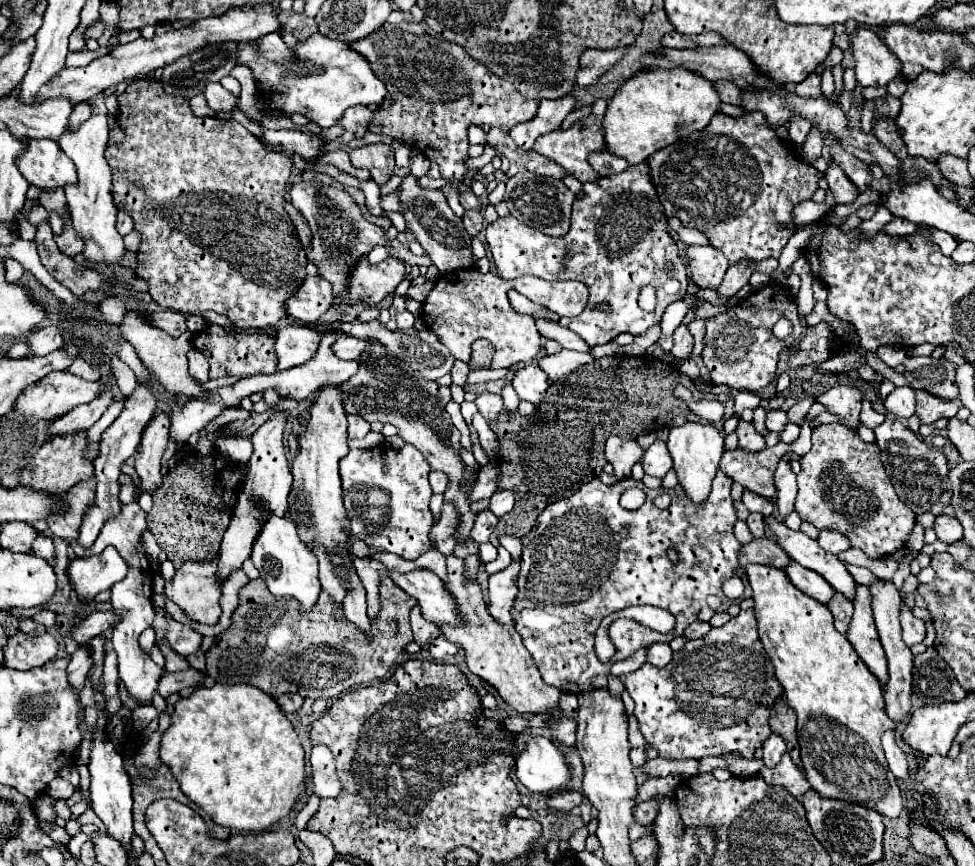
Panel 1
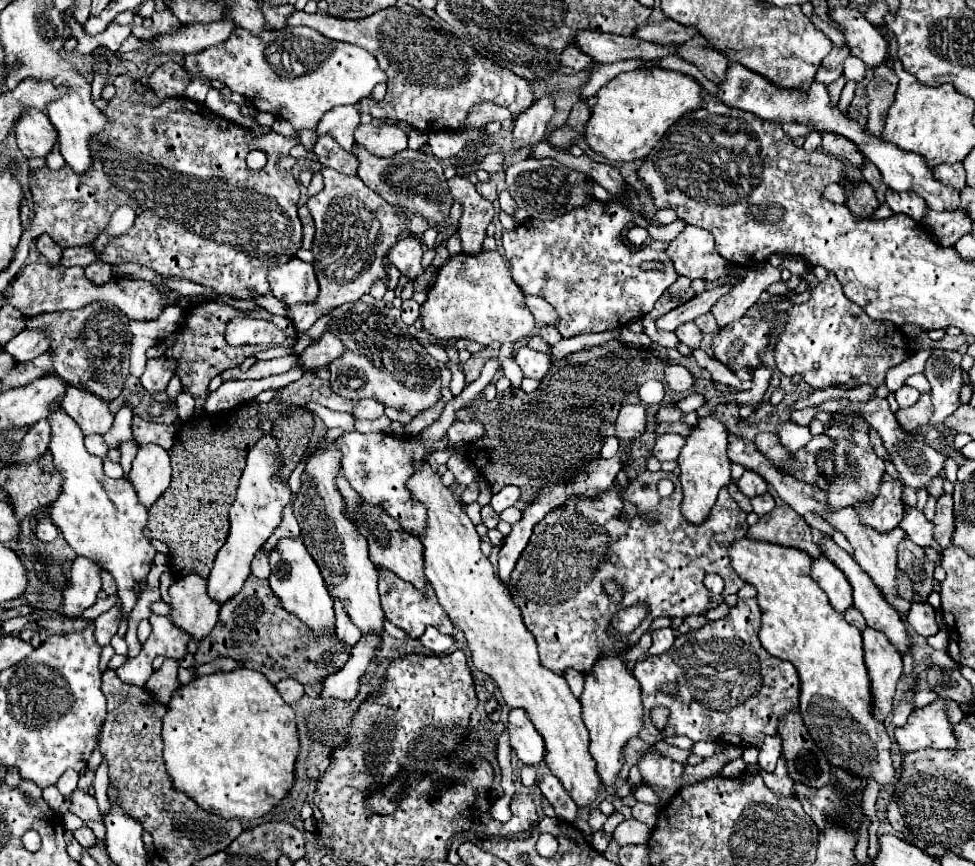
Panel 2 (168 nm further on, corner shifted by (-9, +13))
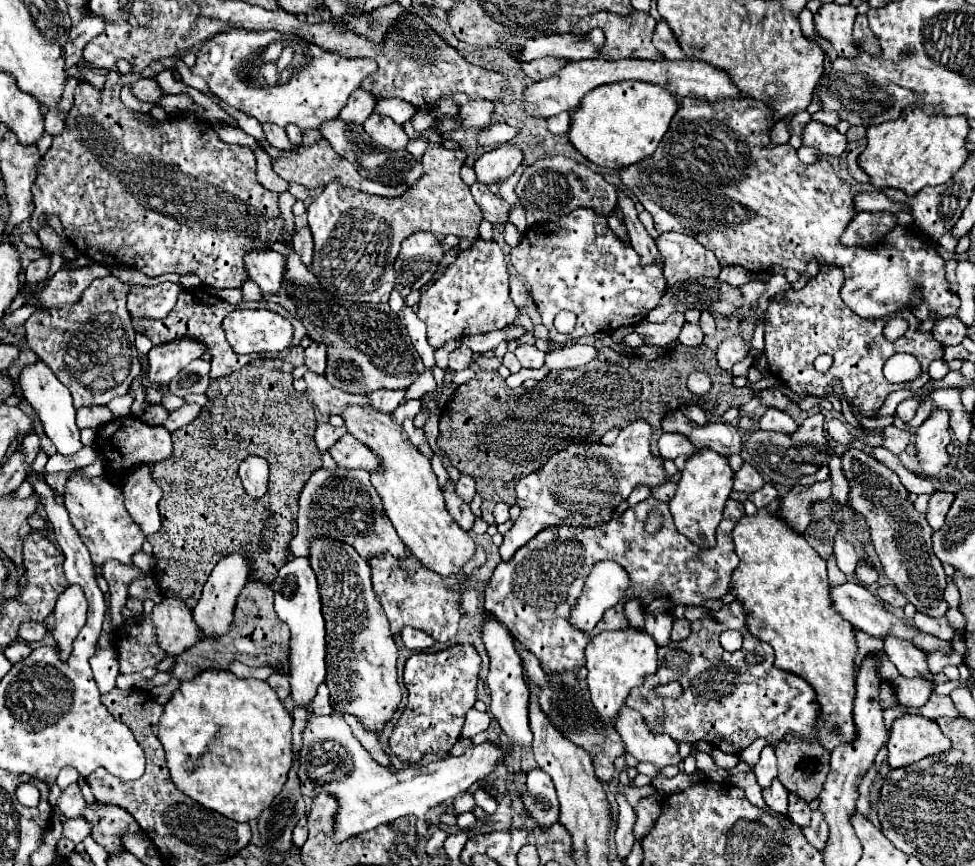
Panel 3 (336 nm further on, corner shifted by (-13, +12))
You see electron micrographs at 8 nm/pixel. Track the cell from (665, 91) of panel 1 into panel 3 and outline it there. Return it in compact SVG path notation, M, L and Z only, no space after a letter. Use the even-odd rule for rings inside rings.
M641 81L601 85L587 93L571 113L569 141L587 161L599 167L623 169L643 157L649 157L657 149L677 107L677 99L665 89L659 89L659 85Z

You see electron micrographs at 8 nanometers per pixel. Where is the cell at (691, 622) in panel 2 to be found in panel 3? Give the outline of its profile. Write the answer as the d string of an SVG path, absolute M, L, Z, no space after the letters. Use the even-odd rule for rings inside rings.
M675 619L673 633L671 633L671 641L683 641L683 639L689 637L689 633L691 633L689 621L687 619Z

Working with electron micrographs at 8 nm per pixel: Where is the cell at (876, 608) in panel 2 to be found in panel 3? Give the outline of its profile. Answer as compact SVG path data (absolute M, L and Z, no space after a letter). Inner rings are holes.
M887 637L883 651L903 677L925 677L929 681L935 681L935 675L931 675L927 667L927 657L919 653L919 649L915 649L909 641L897 641L893 637Z

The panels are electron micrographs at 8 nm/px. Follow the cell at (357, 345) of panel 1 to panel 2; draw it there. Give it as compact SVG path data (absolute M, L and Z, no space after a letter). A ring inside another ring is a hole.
M325 332L319 340L319 344L309 346L303 356L301 356L301 364L303 368L319 368L325 366L329 362L333 362L339 354L345 352L345 344L339 342L339 338L333 332Z

